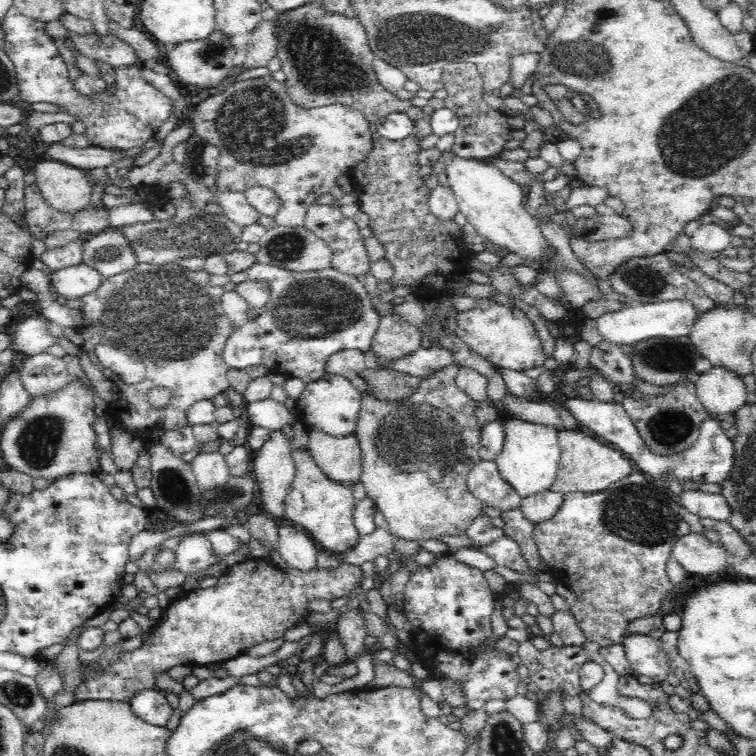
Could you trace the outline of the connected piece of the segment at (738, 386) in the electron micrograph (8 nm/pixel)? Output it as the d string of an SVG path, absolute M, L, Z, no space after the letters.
M712 367L700 373L695 383L698 400L713 416L732 414L746 404L746 383L727 368Z

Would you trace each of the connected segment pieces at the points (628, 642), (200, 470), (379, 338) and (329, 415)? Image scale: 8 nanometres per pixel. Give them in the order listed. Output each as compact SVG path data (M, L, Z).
M626 635L622 642L631 669L637 675L648 676L658 683L667 680L671 672L668 655L658 638Z
M219 451L196 452L189 457L189 461L199 488L209 488L210 490L222 488L231 477L225 456Z
M388 313L381 317L380 324L371 342L372 351L381 360L394 362L398 358L410 356L418 350L422 340L422 331L418 326L410 324L396 313Z
M324 374L316 382L306 383L304 392L296 401L296 418L309 429L316 428L332 436L350 436L355 432L361 407L361 392L351 380L338 374Z

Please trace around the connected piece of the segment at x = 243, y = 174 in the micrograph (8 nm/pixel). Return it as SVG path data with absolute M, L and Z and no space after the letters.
M271 74L268 76L261 76L261 78L244 80L242 82L236 82L233 80L229 84L226 84L226 90L224 90L224 92L210 96L198 104L196 112L192 114L192 124L195 129L195 135L210 144L214 144L214 146L219 149L217 167L217 172L219 173L217 174L215 189L218 191L243 192L246 187L252 185L271 187L276 190L280 199L282 199L283 209L281 211L281 216L277 218L279 226L304 226L305 214L308 212L310 204L312 204L318 196L330 192L330 190L336 185L338 176L344 172L349 172L352 167L358 164L358 162L364 162L364 160L370 155L370 152L372 152L372 148L374 148L370 124L360 111L356 111L348 106L340 104L322 106L316 109L300 109L300 107L294 105L292 99L290 99L285 84L282 82L276 82Z

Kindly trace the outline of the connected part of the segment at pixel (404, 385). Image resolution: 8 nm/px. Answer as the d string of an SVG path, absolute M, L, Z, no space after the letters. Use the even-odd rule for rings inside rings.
M364 369L359 374L368 385L367 390L382 400L406 400L420 385L421 379L394 369Z

